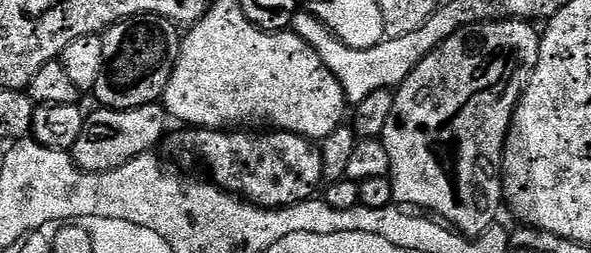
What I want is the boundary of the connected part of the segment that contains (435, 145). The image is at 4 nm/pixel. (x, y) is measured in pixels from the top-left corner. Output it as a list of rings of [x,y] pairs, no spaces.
[[[503,18],[501,20],[487,20],[475,22],[462,27],[446,42],[441,44],[421,62],[418,67],[404,79],[401,86],[397,87],[394,95],[394,115],[390,117],[386,125],[384,143],[387,148],[388,158],[391,160],[389,179],[394,185],[393,201],[406,208],[417,208],[422,212],[429,212],[437,216],[443,223],[449,224],[459,234],[467,236],[481,236],[490,227],[499,221],[498,213],[504,210],[504,155],[506,152],[506,137],[510,135],[510,125],[514,123],[514,109],[518,107],[518,101],[522,93],[526,91],[527,84],[534,74],[534,69],[540,56],[540,44],[542,35],[539,27],[533,21],[521,18]]]

